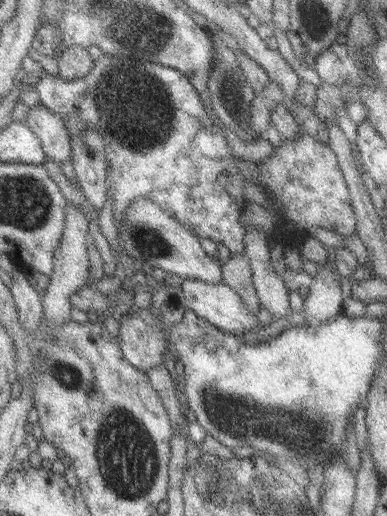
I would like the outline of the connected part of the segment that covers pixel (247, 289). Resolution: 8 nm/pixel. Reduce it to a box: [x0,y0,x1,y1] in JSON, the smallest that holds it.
[222,252,261,314]

